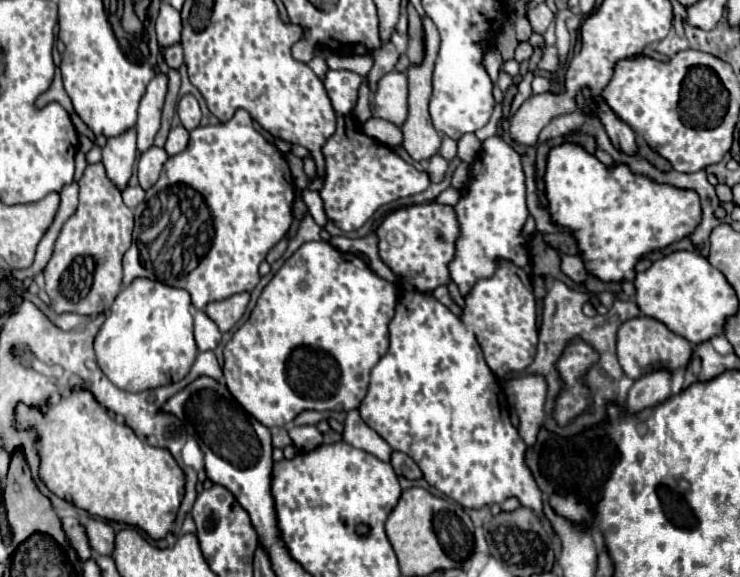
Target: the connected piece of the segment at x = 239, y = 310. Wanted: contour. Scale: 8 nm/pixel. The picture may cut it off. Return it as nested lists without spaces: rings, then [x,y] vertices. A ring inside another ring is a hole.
[[[237,293],[233,297],[229,297],[229,299],[209,303],[205,307],[205,313],[225,333],[225,331],[229,331],[243,317],[247,303],[249,303],[249,293]]]

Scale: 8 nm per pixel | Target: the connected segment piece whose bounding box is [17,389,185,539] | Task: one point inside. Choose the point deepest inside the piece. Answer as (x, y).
(87, 458)

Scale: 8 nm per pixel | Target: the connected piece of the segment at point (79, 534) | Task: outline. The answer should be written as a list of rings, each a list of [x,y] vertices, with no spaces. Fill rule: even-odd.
[[[61,517],[61,525],[63,525],[63,531],[67,533],[67,539],[71,541],[71,545],[75,545],[75,553],[79,553],[79,561],[91,559],[91,547],[89,547],[81,521],[77,517]]]

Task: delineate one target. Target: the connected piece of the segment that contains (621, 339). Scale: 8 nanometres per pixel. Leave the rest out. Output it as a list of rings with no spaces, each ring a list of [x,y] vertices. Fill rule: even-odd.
[[[641,315],[619,327],[619,335],[617,335],[619,363],[625,375],[633,381],[639,379],[643,373],[651,373],[655,369],[671,369],[671,373],[675,373],[677,369],[685,369],[691,359],[691,353],[693,353],[691,343],[685,337],[669,331],[663,323],[651,317]]]

